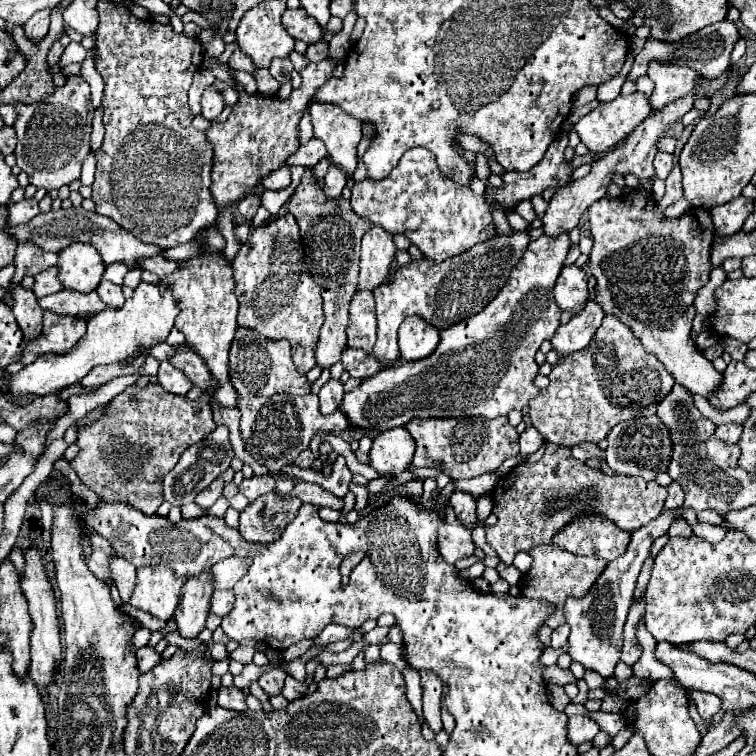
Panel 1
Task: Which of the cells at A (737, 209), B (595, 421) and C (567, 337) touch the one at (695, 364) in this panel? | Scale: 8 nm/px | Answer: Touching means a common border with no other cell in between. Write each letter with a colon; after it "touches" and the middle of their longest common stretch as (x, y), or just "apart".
A: touches (712, 221)
B: touches (643, 345)
C: touches (600, 306)

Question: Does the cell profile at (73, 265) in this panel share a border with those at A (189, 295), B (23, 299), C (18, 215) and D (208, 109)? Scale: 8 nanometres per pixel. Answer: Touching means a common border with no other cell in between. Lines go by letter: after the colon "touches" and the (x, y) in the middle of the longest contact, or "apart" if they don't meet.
A: apart
B: apart
C: apart
D: apart

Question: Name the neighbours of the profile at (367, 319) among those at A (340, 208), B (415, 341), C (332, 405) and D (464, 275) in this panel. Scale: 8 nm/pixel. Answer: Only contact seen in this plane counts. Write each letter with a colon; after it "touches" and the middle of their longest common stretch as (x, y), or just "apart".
A: touches (348, 318)
B: apart
C: apart
D: touches (376, 320)

